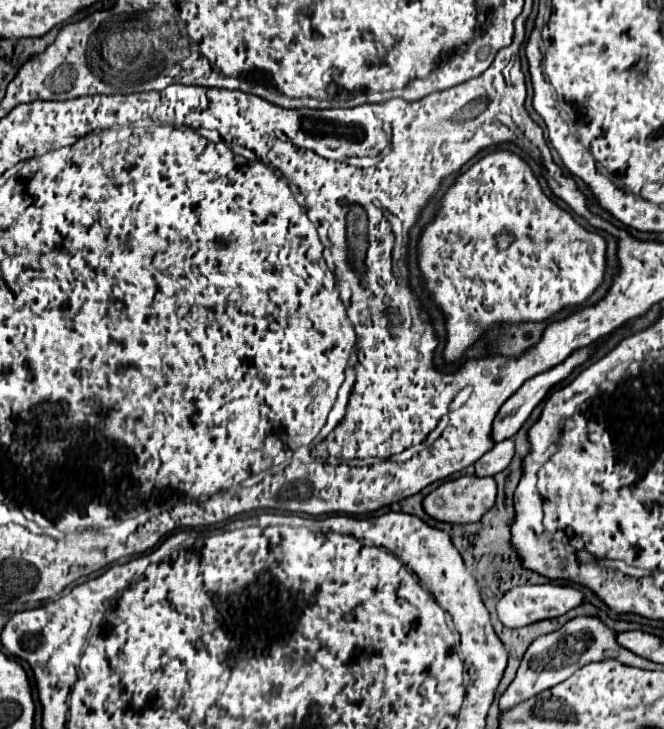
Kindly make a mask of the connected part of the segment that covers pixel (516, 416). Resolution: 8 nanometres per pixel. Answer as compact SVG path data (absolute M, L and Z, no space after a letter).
M607 335L607 337L601 337L601 339L597 339L597 341L593 341L591 345L583 347L583 349L573 351L561 365L555 365L555 367L551 367L551 369L547 369L547 371L543 371L543 373L539 373L539 375L527 379L527 381L525 381L525 383L523 383L523 385L505 401L505 403L503 403L503 407L499 409L499 413L497 413L495 421L493 421L493 439L495 439L495 441L503 441L503 439L513 437L513 435L521 429L521 425L527 421L527 417L531 415L531 411L545 399L545 395L549 393L549 389L551 389L553 385L561 383L563 379L567 379L567 377L571 375L571 371L573 371L577 365L585 363L585 361L587 361L597 349L601 349L607 341L609 341L609 335Z

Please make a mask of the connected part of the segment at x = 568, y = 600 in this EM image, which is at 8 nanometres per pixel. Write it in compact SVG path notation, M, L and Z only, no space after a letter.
M545 583L545 585L521 585L507 591L501 601L497 603L499 621L507 627L525 627L535 621L543 619L555 619L559 615L565 615L573 607L579 607L585 601L585 595L569 585L557 585L557 583Z

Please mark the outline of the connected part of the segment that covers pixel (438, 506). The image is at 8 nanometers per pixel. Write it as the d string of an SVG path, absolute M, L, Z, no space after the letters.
M465 475L453 481L445 481L435 491L431 491L423 499L423 507L433 519L439 519L445 523L475 523L495 505L495 497L497 497L497 483L493 477Z

